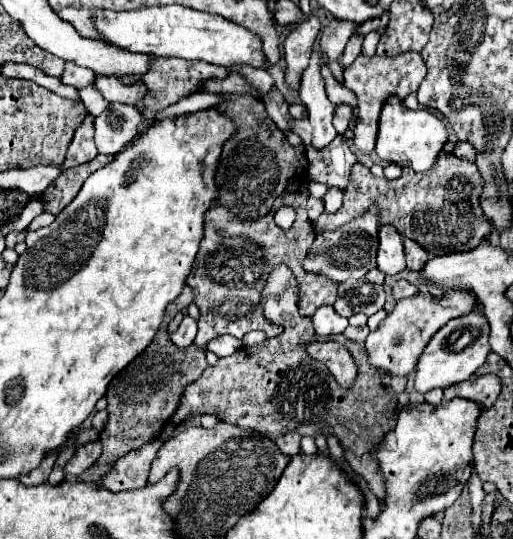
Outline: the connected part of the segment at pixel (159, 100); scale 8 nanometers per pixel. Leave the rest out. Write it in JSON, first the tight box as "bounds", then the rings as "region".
{"bounds":[138,59,230,119],"region":[[[158,59],[152,63],[148,75],[142,77],[144,85],[148,87],[148,95],[138,101],[138,107],[142,109],[144,107],[144,119],[152,119],[160,109],[176,103],[178,99],[182,97],[188,97],[190,93],[196,93],[200,83],[210,79],[210,77],[218,77],[218,79],[224,79],[230,73],[227,68],[208,64],[204,61],[184,61],[184,59]]]}

